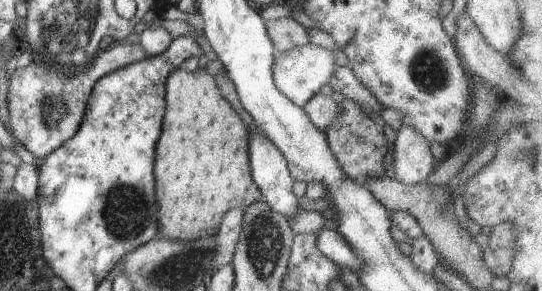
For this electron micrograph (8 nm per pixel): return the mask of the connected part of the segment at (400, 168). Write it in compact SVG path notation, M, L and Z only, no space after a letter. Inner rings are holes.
M401 125L391 160L395 179L408 185L427 181L427 176L433 174L438 167L431 155L429 144L411 126Z

